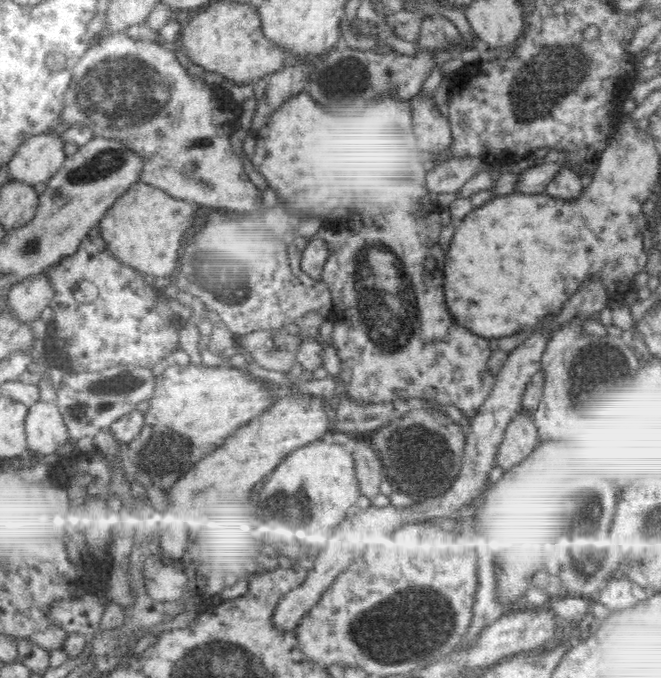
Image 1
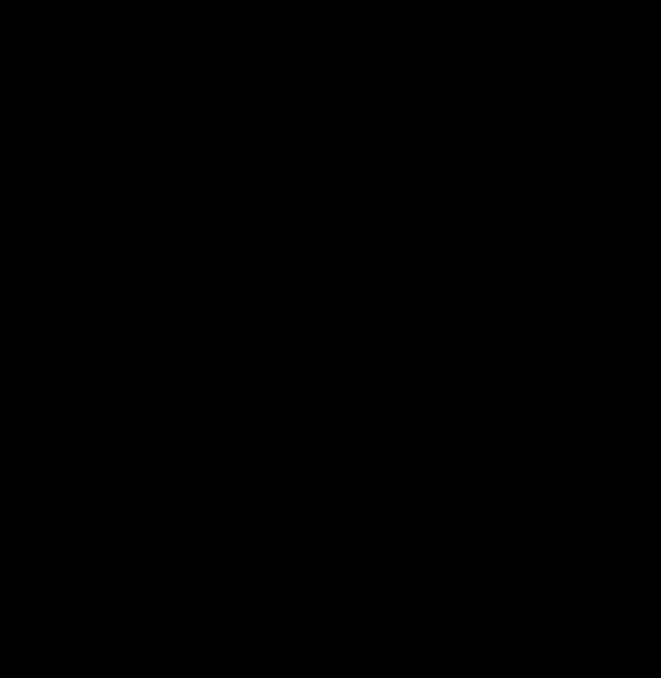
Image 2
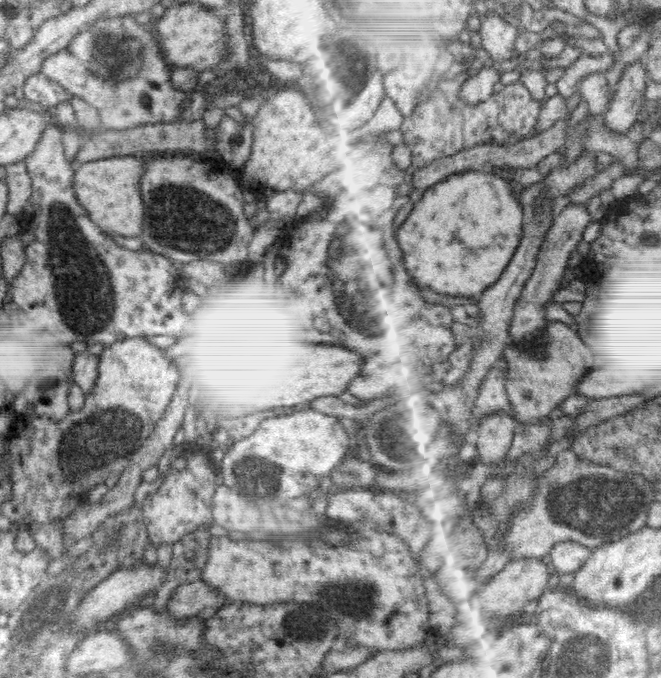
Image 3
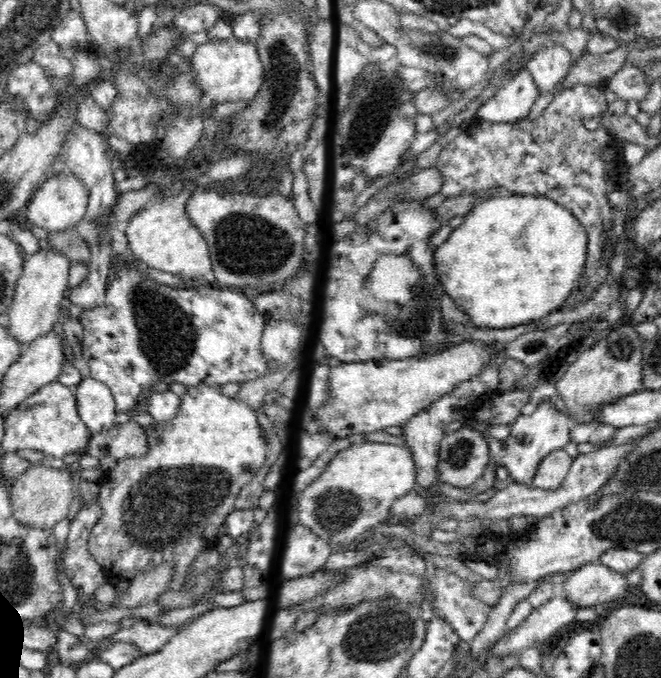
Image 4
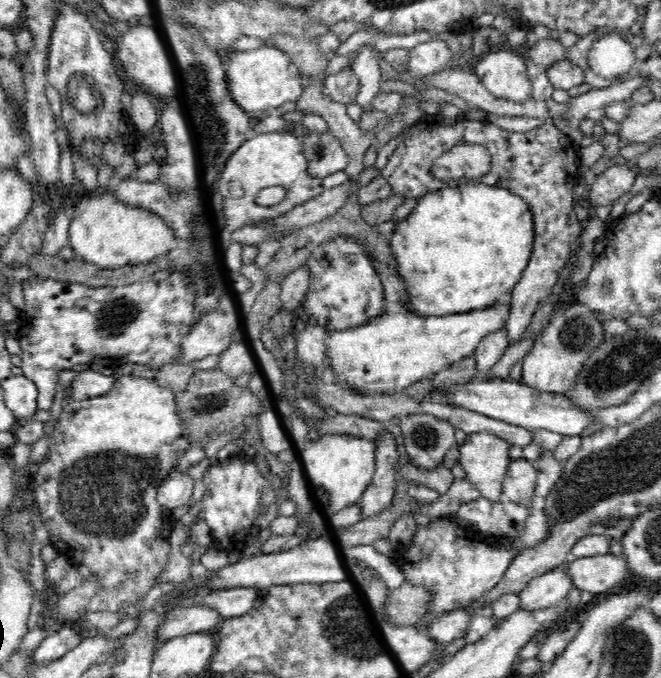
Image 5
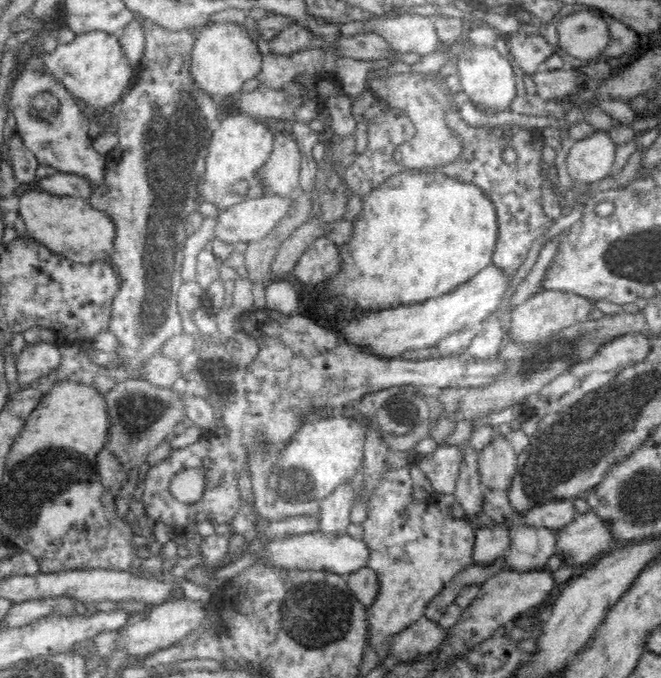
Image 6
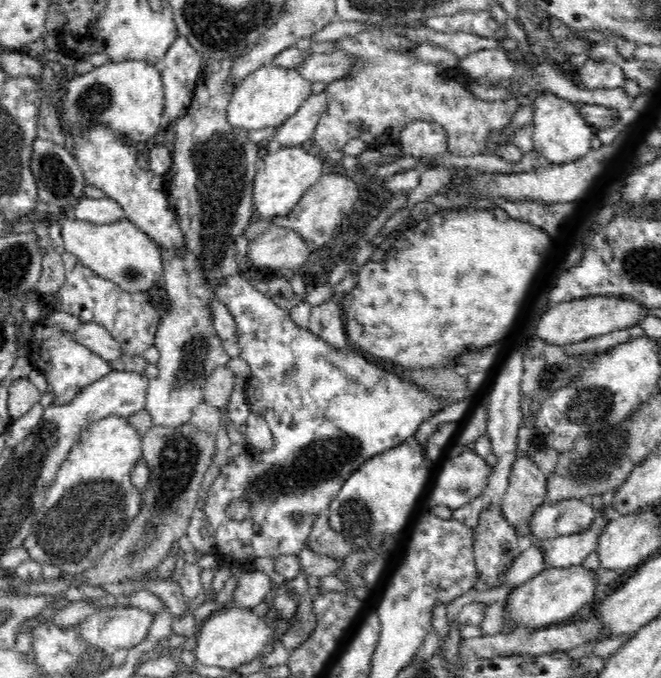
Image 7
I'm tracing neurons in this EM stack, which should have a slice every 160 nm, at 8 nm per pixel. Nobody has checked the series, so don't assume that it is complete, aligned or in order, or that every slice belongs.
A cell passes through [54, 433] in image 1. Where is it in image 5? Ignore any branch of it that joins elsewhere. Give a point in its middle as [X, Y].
[20, 392]

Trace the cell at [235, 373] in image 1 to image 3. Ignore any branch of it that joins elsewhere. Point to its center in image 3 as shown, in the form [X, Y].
[54, 467]

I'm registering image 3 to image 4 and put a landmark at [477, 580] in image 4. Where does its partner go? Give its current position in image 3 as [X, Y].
[417, 583]

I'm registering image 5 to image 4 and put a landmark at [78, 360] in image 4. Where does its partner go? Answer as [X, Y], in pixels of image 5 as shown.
[12, 354]

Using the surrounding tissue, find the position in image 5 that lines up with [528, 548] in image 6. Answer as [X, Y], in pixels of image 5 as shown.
[560, 570]

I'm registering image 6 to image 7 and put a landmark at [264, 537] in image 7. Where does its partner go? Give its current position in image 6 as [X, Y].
[213, 513]

